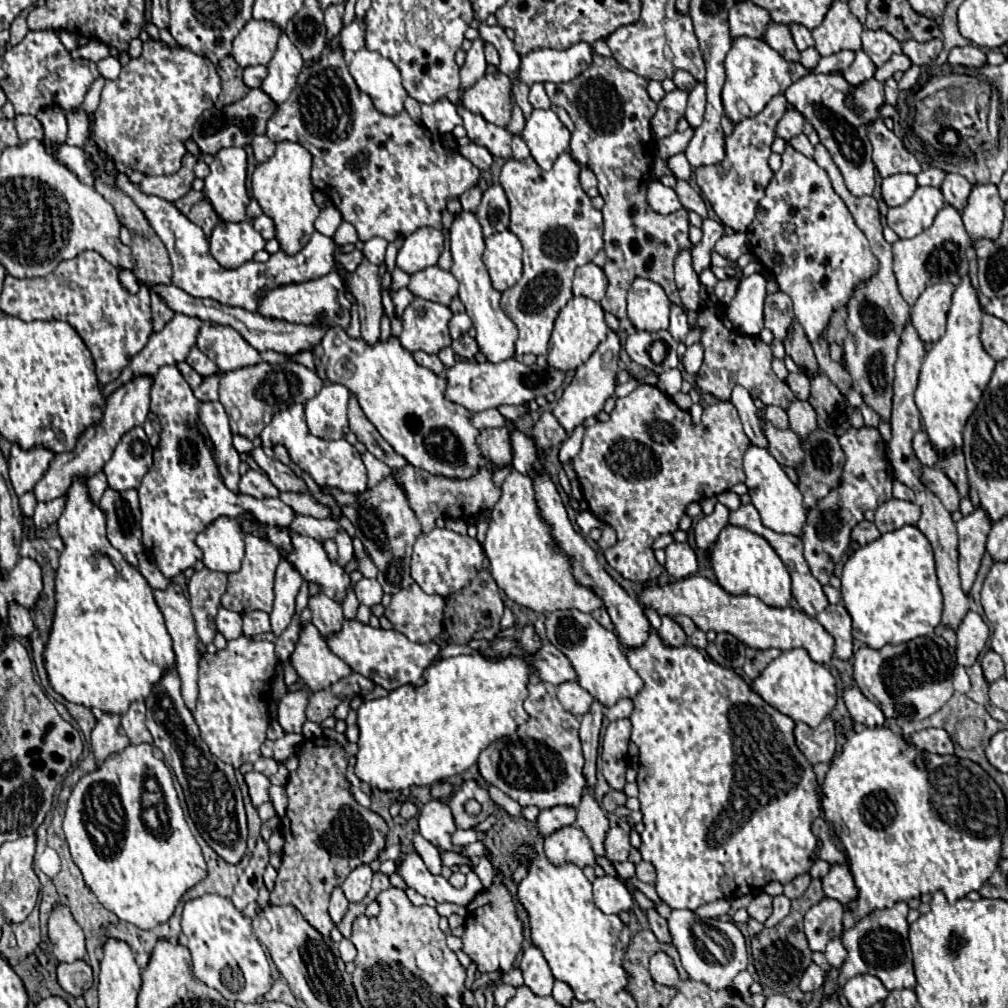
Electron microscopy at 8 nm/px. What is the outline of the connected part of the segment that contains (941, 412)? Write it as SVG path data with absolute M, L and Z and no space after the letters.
M962 276L952 294L946 334L926 354L916 390L916 406L922 414L930 442L934 444L938 454L962 446L962 428L968 416L974 412L978 400L982 398L982 390L986 388L994 372L996 360L986 354L980 342L980 318L982 306L978 302L976 290L970 278Z

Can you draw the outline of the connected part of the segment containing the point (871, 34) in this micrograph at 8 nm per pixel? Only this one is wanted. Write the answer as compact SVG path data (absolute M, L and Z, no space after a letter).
M884 28L864 30L862 32L862 50L870 56L870 60L876 66L882 66L892 54L902 54L900 42Z

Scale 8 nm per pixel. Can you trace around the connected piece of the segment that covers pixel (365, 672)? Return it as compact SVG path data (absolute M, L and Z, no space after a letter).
M344 620L342 628L332 636L324 636L324 640L328 648L336 656L340 656L354 672L374 680L374 684L380 684L386 690L396 690L404 684L422 684L422 672L434 662L436 654L440 652L440 646L436 642L416 644L396 630L372 628L370 624L362 624L358 620Z

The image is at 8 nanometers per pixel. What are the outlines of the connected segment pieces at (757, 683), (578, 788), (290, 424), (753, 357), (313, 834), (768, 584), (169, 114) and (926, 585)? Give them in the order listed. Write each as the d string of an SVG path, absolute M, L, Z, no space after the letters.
M794 648L782 652L770 666L752 682L754 692L758 692L770 706L790 716L794 722L804 722L810 728L816 728L836 706L838 686L836 678L822 664L816 664L804 648Z
M538 680L538 684L530 682L528 690L530 696L526 700L526 712L530 714L530 720L520 726L514 736L490 744L480 754L480 776L520 806L538 806L540 810L560 804L578 806L586 784L582 776L584 756L578 738L580 722L562 708L556 698L556 686Z
M292 404L288 410L278 412L278 416L274 416L272 422L262 430L260 438L264 446L276 446L276 444L286 446L292 462L296 462L304 472L308 472L318 486L334 486L334 488L340 488L342 492L366 490L366 468L360 458L360 452L346 440L332 442L332 440L322 440L312 436L306 426L302 404Z
M720 306L712 308L698 308L696 324L702 330L700 344L704 348L704 362L696 374L696 386L702 392L716 396L718 400L730 400L732 388L744 386L752 398L760 398L766 406L774 404L780 408L788 408L790 402L796 400L792 390L786 382L780 382L778 376L772 372L772 348L760 340L760 336L742 336L740 332L728 330L724 326L724 310Z
M332 738L306 740L298 750L298 770L284 786L288 796L286 814L290 818L292 840L284 844L282 866L270 902L276 906L292 904L310 926L330 938L334 922L328 914L330 888L342 884L346 876L364 862L372 862L386 844L388 826L372 810L360 806L346 780L346 752Z
M726 526L714 544L710 562L712 562L712 570L718 578L718 584L734 596L752 594L772 608L786 608L792 600L790 574L788 574L784 562L778 558L774 548L762 536L758 536L746 528Z
M148 40L144 44L144 52L140 58L130 60L122 66L122 72L116 80L108 80L100 106L96 110L96 138L94 142L112 154L116 162L128 164L132 170L138 170L146 176L162 176L174 174L180 168L182 156L188 152L184 142L192 138L192 126L198 116L216 104L216 96L220 94L220 78L216 74L214 64L202 56L194 56L190 50L176 50L166 46L164 42Z
M912 524L894 532L882 534L878 540L858 548L844 564L842 572L842 600L854 622L854 638L870 648L882 648L884 644L902 644L918 636L928 636L940 624L942 616L942 592L934 570L934 554L928 538Z

